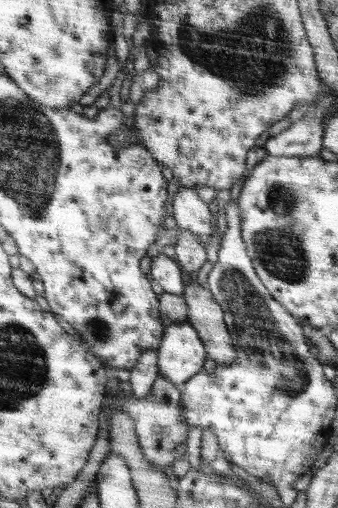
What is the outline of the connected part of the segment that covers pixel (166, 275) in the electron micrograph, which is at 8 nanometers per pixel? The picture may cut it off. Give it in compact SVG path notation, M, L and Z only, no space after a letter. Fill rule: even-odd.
M161 252L157 257L152 257L150 275L155 282L159 282L164 292L181 295L184 291L183 269L173 258L169 258Z

